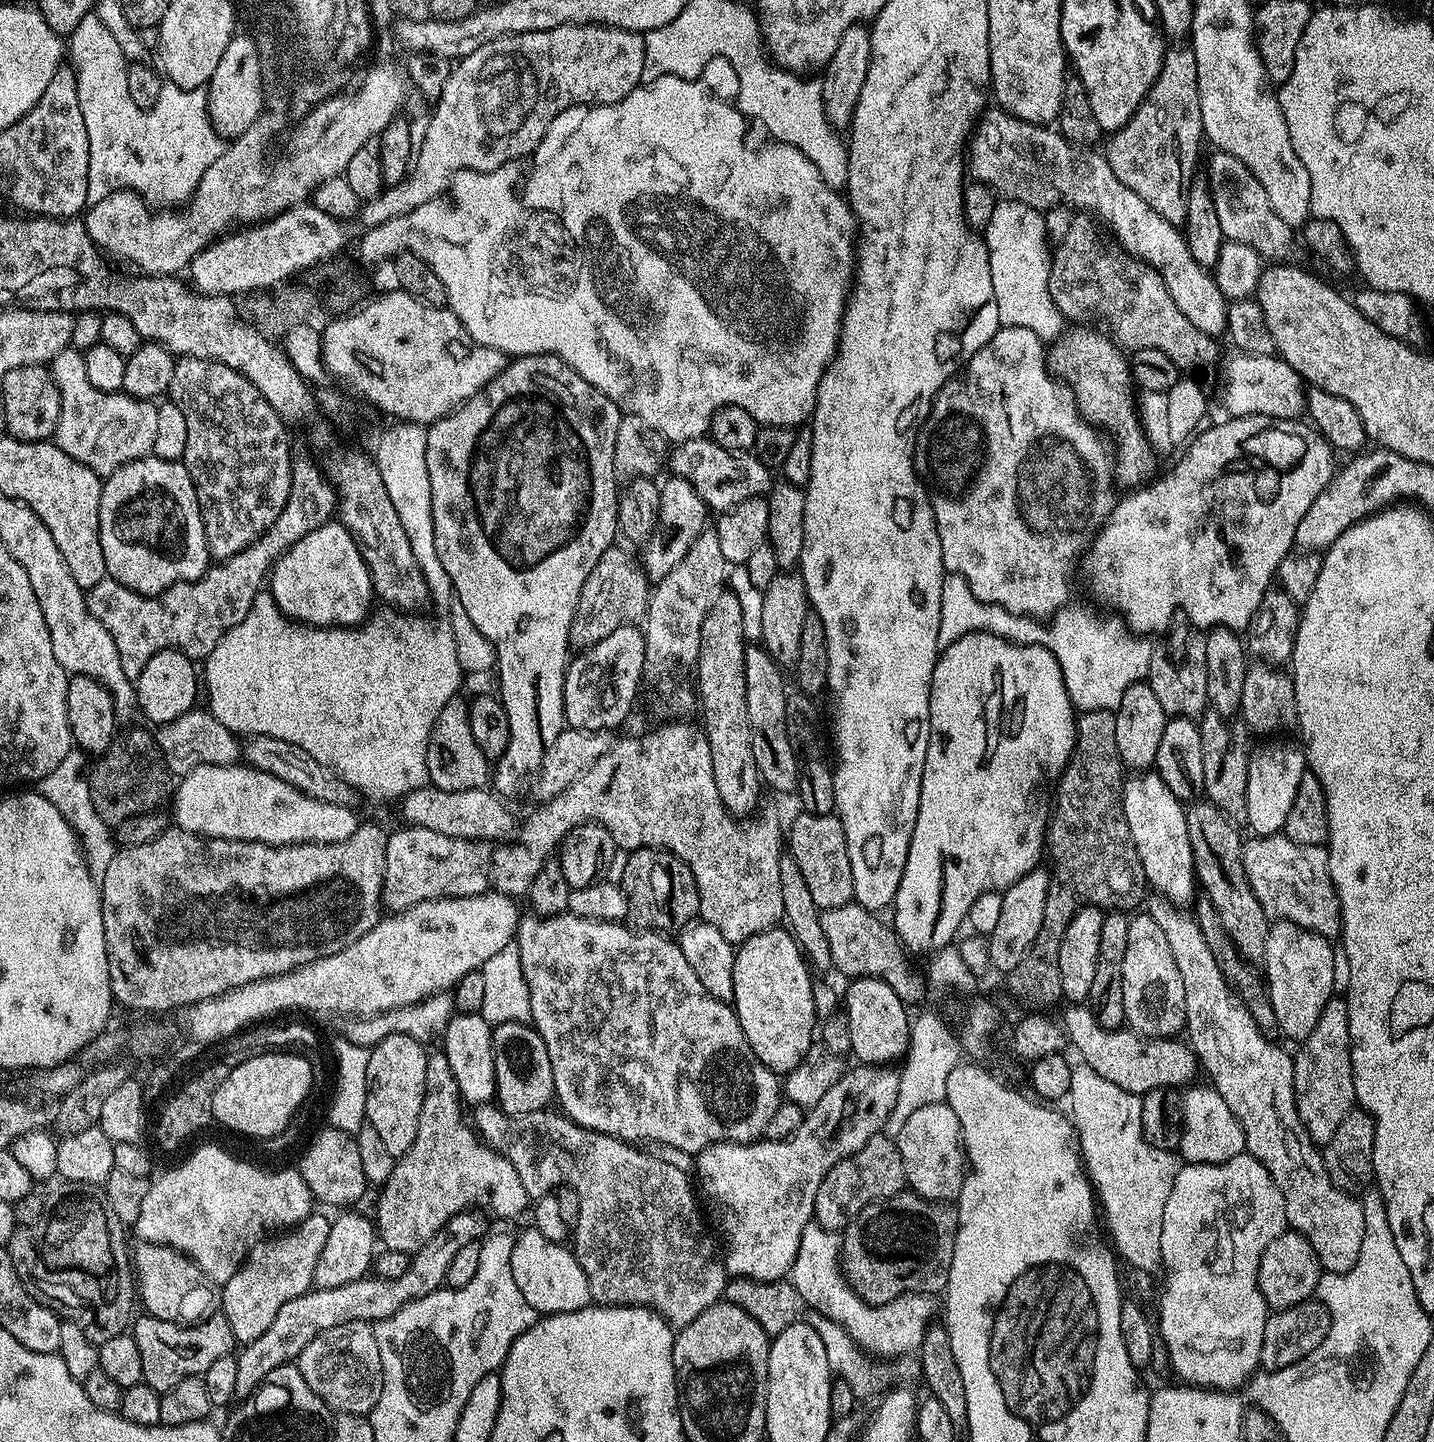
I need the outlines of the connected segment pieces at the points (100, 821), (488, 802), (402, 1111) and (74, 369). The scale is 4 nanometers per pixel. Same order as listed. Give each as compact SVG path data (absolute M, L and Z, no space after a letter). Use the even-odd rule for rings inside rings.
M73 750L50 770L38 782L38 791L42 793L70 822L70 826L76 831L76 839L80 841L80 846L84 850L84 859L88 862L88 869L92 871L93 876L102 878L106 874L106 869L110 866L110 858L118 851L118 845L114 839L113 829L108 828L105 817L94 806L94 798L90 798L90 786L88 785L88 772L86 764L84 768L85 753L79 750Z
M425 786L403 797L398 807L404 811L404 816L408 819L405 821L411 825L429 828L450 838L504 842L511 837L508 836L511 832L513 835L517 831L518 820L504 809L503 803L505 804L505 801L487 787L447 792L441 788Z
M390 1034L372 1045L366 1066L365 1121L374 1126L390 1154L399 1158L414 1146L418 1134L418 1114L422 1114L422 1098L426 1094L426 1062L428 1052L419 1040L406 1034Z
M71 346L63 348L50 361L50 371L58 386L58 394L62 402L54 442L66 454L70 454L70 458L82 462L82 466L94 470L97 476L107 478L111 472L118 470L123 464L142 460L151 453L158 427L158 407L153 401L136 400L133 396L125 394L123 390L118 392L98 390L98 386L94 386L90 382L89 375L86 374L83 351Z

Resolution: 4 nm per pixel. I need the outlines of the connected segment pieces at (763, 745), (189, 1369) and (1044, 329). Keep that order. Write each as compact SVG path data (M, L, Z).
M763 646L745 647L746 654L746 718L750 718L750 742L754 746L754 762L758 762L758 774L765 785L776 792L795 793L800 786L798 758L786 734L786 702L790 695L784 689L781 665Z
M140 1314L131 1325L130 1335L134 1342L138 1342L138 1355L142 1358L143 1383L149 1384L158 1393L178 1386L182 1378L203 1376L206 1370L210 1370L213 1362L229 1355L234 1348L230 1322L226 1322L223 1314L212 1316L200 1324L175 1324Z
M1001 199L990 222L982 229L984 245L990 258L990 282L994 282L994 298L998 302L998 318L1005 328L1022 326L1034 330L1038 338L1051 342L1065 331L1066 321L1050 298L1050 266L1052 252L1044 225L1044 212Z

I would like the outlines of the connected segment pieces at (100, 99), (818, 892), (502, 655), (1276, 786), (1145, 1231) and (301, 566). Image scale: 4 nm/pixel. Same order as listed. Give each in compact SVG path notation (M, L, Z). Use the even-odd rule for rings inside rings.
M94 14L82 18L82 22L78 22L78 26L70 34L70 64L76 74L78 101L90 142L88 204L102 202L115 192L137 192L149 206L160 210L187 205L202 182L206 170L210 170L210 166L218 162L226 147L225 137L216 133L208 116L208 106L202 102L201 89L182 90L165 83L158 94L158 102L154 102L152 108L134 106L130 90L126 87L129 63L122 50L118 50L118 42L114 42L110 30L106 30L106 26L102 26L102 22L98 22Z
M801 811L799 815L792 829L787 829L786 848L794 862L798 862L798 870L802 870L802 878L806 878L806 886L814 902L822 910L853 903L854 874L850 874L850 854L840 817L806 811Z
M518 356L511 362L505 363L504 369L498 373L487 386L482 390L478 390L478 394L474 394L465 404L461 404L456 411L444 416L435 424L428 428L428 437L426 438L426 470L430 474L430 498L432 499L432 513L434 514L434 544L438 546L438 558L442 558L442 566L446 566L446 574L450 574L450 582L454 599L462 602L462 610L466 612L473 626L480 630L493 643L496 648L496 665L495 671L500 671L500 692L498 691L498 699L506 710L506 718L510 722L510 742L506 746L506 750L502 754L500 760L494 764L494 785L495 791L501 797L516 796L524 788L524 783L529 783L530 778L535 777L539 772L542 762L546 758L546 750L550 750L550 746L554 746L554 738L558 738L558 734L563 732L566 727L564 719L564 676L568 672L570 663L570 626L574 622L574 610L578 606L578 598L582 586L586 582L586 578L590 578L590 570L594 570L594 566L598 566L598 558L602 558L602 554L607 548L613 547L614 541L618 536L618 525L616 523L616 502L618 499L618 484L616 488L616 476L618 477L618 469L614 462L614 438L618 438L618 426L620 425L621 411L613 400L606 398L606 394L602 394L602 390L598 390L594 386L590 386L590 382L586 382L586 378L582 378L582 374L578 374L566 362L562 362L557 356Z
M1260 742L1255 749L1251 749L1248 757L1248 781L1246 782L1246 821L1247 827L1253 828L1256 836L1274 836L1283 829L1286 822L1286 814L1290 814L1290 806L1294 804L1294 798L1298 794L1298 786L1306 775L1306 761L1304 750L1299 743L1296 744L1272 744L1276 742Z
M1078 1064L1073 1067L1068 1095L1072 1110L1070 1116L1076 1129L1079 1155L1091 1183L1095 1186L1103 1215L1104 1212L1106 1214L1104 1220L1107 1233L1109 1230L1109 1237L1117 1255L1122 1260L1124 1258L1131 1269L1154 1274L1163 1267L1162 1217L1181 1165L1173 1151L1171 1153L1167 1148L1145 1140L1142 1130L1142 1100L1143 1097L1116 1086L1088 1065Z
M329 522L310 530L302 538L298 538L294 546L286 549L283 556L272 565L270 591L276 605L289 620L311 624L314 628L355 628L368 619L374 608L370 570L350 530L339 522Z

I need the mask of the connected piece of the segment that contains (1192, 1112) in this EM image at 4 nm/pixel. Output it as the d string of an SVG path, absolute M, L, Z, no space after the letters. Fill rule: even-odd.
M1212 1086L1196 1087L1185 1087L1179 1093L1179 1096L1181 1095L1180 1124L1178 1120L1179 1159L1184 1164L1221 1164L1235 1156L1245 1155L1244 1131L1232 1108L1226 1106L1222 1094L1218 1094Z

